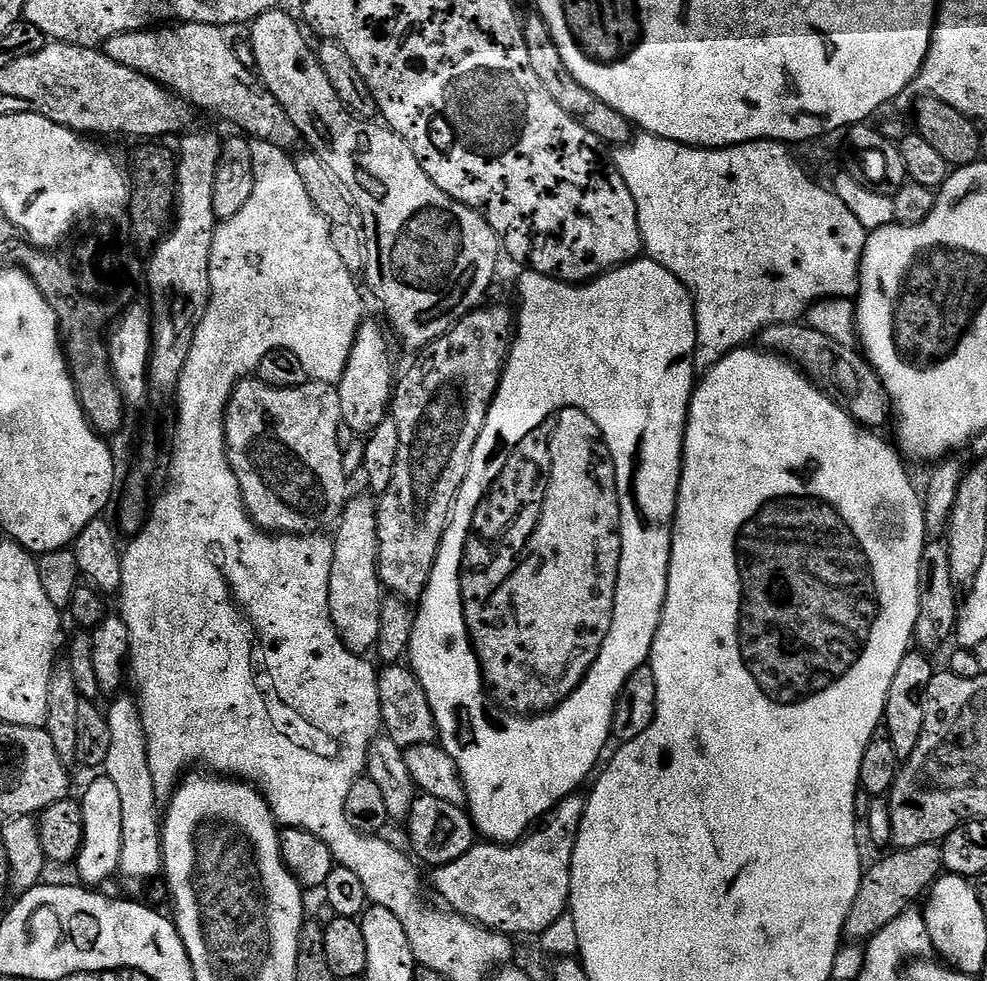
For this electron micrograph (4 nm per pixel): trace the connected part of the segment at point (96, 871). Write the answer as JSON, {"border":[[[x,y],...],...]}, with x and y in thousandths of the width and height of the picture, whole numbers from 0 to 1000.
{"border":[[[101,789],[98,795],[93,795],[86,805],[85,811],[81,815],[81,825],[85,835],[85,857],[81,863],[81,870],[77,872],[75,886],[82,893],[84,900],[89,903],[105,903],[113,892],[122,889],[122,876],[124,875],[124,823],[123,810],[120,809],[120,803],[116,801],[109,790]]]}

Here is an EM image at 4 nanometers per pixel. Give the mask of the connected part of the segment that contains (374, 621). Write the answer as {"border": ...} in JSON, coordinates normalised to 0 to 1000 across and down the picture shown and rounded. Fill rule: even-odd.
{"border":[[[358,505],[349,518],[349,525],[338,539],[338,577],[334,577],[334,630],[344,653],[362,667],[373,667],[380,662],[389,613],[385,594],[383,514],[373,506]]]}

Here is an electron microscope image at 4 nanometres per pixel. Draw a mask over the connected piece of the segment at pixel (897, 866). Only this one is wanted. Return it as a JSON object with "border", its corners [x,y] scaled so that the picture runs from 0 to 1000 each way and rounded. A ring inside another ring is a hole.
{"border":[[[939,860],[926,862],[915,866],[901,867],[901,873],[896,873],[884,885],[880,884],[871,897],[869,915],[865,915],[865,924],[861,924],[861,932],[857,936],[855,953],[861,959],[882,958],[894,944],[902,944],[906,936],[925,925],[928,916],[935,914],[944,902],[952,896],[956,889],[956,876],[952,860]]]}

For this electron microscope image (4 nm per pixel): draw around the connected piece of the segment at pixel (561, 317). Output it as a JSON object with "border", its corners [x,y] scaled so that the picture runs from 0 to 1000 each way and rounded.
{"border":[[[645,263],[621,273],[618,277],[613,277],[611,281],[605,281],[602,285],[583,292],[573,288],[571,285],[563,285],[559,281],[551,281],[547,277],[531,275],[528,278],[527,302],[531,307],[527,310],[527,322],[525,318],[521,326],[521,341],[517,347],[515,370],[511,372],[511,377],[507,381],[507,397],[503,400],[502,406],[498,407],[498,413],[494,419],[494,429],[490,432],[488,442],[478,460],[476,479],[472,483],[466,502],[462,506],[462,514],[458,517],[458,529],[455,530],[454,538],[450,541],[450,547],[444,561],[444,569],[440,573],[440,581],[436,585],[436,593],[432,597],[430,607],[424,613],[424,619],[420,621],[421,633],[419,634],[419,642],[415,650],[412,668],[417,684],[421,686],[421,690],[428,695],[428,701],[432,703],[432,712],[436,712],[436,720],[440,724],[440,732],[442,733],[444,757],[446,761],[452,765],[452,769],[456,769],[456,773],[462,775],[466,792],[470,798],[470,804],[474,810],[472,827],[478,833],[478,839],[482,841],[483,849],[491,857],[504,860],[522,860],[544,837],[554,833],[555,829],[564,820],[569,819],[574,811],[581,810],[587,804],[584,802],[596,790],[599,792],[605,786],[604,778],[607,777],[608,770],[611,769],[612,761],[615,760],[616,754],[618,755],[620,750],[620,733],[622,732],[626,712],[630,707],[638,687],[642,687],[642,683],[653,680],[658,676],[663,650],[667,646],[667,638],[673,625],[673,615],[677,604],[677,582],[679,581],[679,569],[681,568],[681,536],[685,533],[685,513],[689,503],[689,481],[693,477],[693,435],[697,432],[697,414],[701,410],[701,402],[707,390],[705,317],[703,316],[701,299],[697,297],[697,293],[686,281],[679,279],[679,275],[675,275],[675,271],[656,263]]]}

